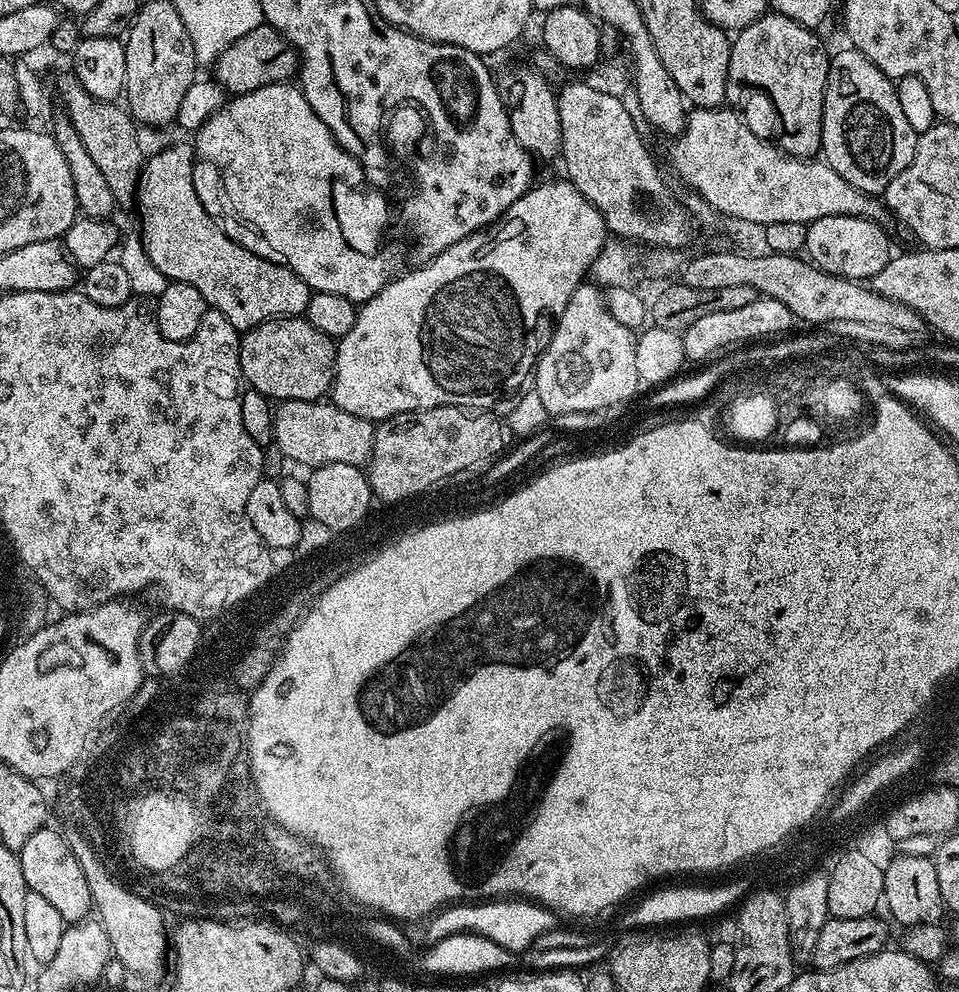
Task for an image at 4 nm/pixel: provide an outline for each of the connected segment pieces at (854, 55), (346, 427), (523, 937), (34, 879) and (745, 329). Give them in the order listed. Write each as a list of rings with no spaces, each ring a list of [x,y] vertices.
[[[844,46],[837,56],[828,61],[828,81],[824,91],[824,109],[822,110],[822,138],[820,152],[824,163],[834,169],[850,186],[869,194],[882,194],[910,162],[914,162],[917,133],[914,126],[902,114],[902,102],[898,102],[896,84],[893,77],[882,74],[866,54],[856,48]]]
[[[281,400],[274,408],[274,444],[281,448],[288,462],[308,464],[309,469],[330,462],[367,465],[372,458],[374,434],[373,421],[358,418],[331,402]]]
[[[502,898],[483,902],[462,902],[437,911],[426,928],[429,943],[458,934],[480,935],[515,954],[525,953],[542,934],[556,926],[557,915],[552,909],[544,908],[533,901],[522,898]]]
[[[52,826],[40,828],[30,834],[26,846],[18,849],[18,855],[28,891],[47,898],[58,909],[58,914],[62,914],[65,925],[89,919],[93,911],[90,886],[86,886],[86,874],[82,874],[82,866],[78,866],[78,858],[74,858],[74,850],[70,850],[65,833],[55,832]]]
[[[761,295],[754,302],[740,307],[739,310],[718,310],[714,314],[705,314],[704,317],[698,318],[698,322],[685,328],[682,333],[684,358],[685,361],[692,363],[693,360],[696,366],[700,366],[733,346],[747,346],[753,342],[783,337],[793,331],[792,324],[794,325],[794,317],[785,303]]]

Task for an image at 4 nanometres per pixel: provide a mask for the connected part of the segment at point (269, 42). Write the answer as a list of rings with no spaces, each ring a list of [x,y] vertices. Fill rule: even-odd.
[[[265,22],[254,26],[250,34],[242,34],[242,38],[222,50],[214,65],[214,71],[217,84],[221,84],[229,93],[241,96],[262,86],[291,81],[298,72],[298,57],[296,49],[289,44],[288,39]]]

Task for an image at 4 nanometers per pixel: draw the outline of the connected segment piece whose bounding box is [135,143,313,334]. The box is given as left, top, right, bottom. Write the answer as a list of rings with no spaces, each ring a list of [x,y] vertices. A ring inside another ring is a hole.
[[[191,143],[172,144],[153,156],[151,153],[140,170],[135,199],[135,203],[140,204],[138,231],[146,246],[146,254],[150,254],[150,260],[162,270],[162,274],[166,274],[169,282],[177,280],[194,286],[194,290],[198,290],[198,294],[202,294],[208,303],[209,309],[222,313],[241,334],[267,320],[303,317],[313,294],[312,289],[287,264],[275,264],[274,261],[243,248],[220,229],[219,222],[204,209],[204,204],[200,201],[200,192],[196,189],[195,160],[198,160],[198,156]]]

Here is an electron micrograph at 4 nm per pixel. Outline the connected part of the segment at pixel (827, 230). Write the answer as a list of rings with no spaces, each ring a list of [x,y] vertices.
[[[831,216],[818,218],[808,225],[804,252],[817,268],[842,279],[868,282],[894,255],[892,244],[884,233],[883,223],[861,216]]]

